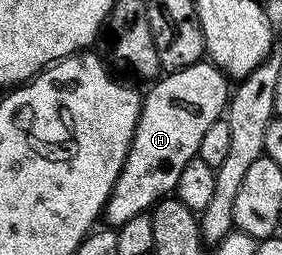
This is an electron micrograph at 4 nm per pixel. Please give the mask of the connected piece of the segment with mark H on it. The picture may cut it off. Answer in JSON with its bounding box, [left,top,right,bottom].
[101,59,229,227]

